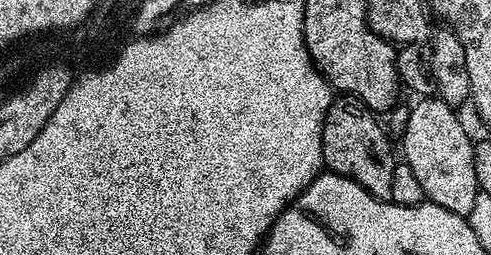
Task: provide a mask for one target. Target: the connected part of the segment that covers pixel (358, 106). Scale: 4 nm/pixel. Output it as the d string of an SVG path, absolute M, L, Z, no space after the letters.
M339 97L332 102L327 114L323 116L323 165L332 175L349 177L357 181L375 199L390 200L393 193L393 169L397 162L397 151L391 148L387 131L378 123L376 112L359 99Z

